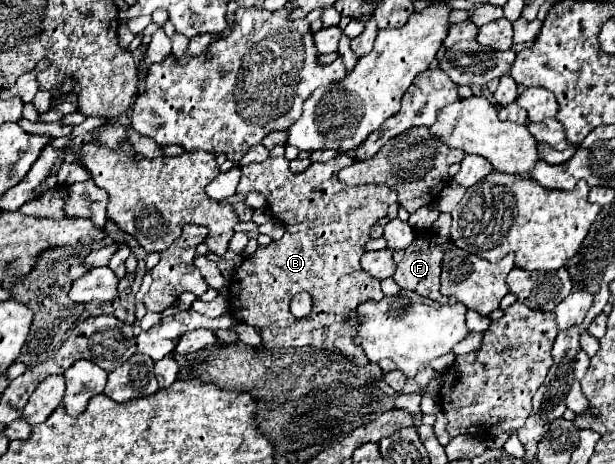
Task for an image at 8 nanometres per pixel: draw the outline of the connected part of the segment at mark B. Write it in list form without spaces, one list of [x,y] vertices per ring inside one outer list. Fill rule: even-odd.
[[[338,155],[328,163],[312,163],[306,171],[292,173],[286,157],[268,157],[262,163],[242,167],[236,193],[260,191],[270,205],[272,217],[284,225],[286,233],[280,241],[272,241],[268,247],[260,245],[236,267],[228,283],[228,301],[236,321],[248,323],[260,331],[264,347],[316,347],[344,355],[354,365],[366,367],[370,361],[362,355],[362,347],[354,343],[354,323],[350,323],[350,311],[368,299],[382,299],[384,293],[380,289],[380,279],[374,279],[360,267],[360,257],[364,255],[364,245],[370,241],[370,227],[386,215],[386,209],[398,201],[398,195],[394,189],[384,185],[348,187],[340,183],[336,173],[352,163],[354,160],[350,157]],[[300,291],[312,295],[312,313],[304,319],[296,319],[288,307],[292,297]]]

